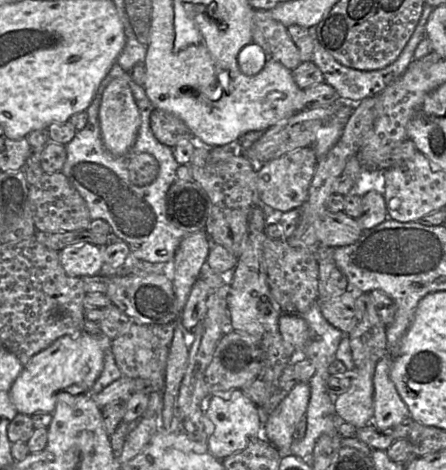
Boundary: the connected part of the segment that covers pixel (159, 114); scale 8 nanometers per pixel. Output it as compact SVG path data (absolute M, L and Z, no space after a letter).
M154 108L150 115L150 127L155 138L171 148L181 141L194 140L191 130L181 118L158 108Z

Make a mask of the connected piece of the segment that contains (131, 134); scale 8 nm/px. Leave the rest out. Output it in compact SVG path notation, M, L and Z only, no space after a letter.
M114 79L107 85L101 95L98 117L106 149L114 156L126 155L141 124L138 106L126 82Z

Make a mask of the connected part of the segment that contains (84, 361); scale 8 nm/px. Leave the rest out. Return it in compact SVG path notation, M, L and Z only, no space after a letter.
M80 332L62 336L49 347L35 354L8 391L17 412L28 416L38 412L52 413L63 398L90 394L103 370L104 356L106 351L111 349L111 342L103 334L93 336Z

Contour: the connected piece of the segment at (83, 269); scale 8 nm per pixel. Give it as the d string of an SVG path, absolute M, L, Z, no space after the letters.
M91 243L67 246L59 251L59 261L68 276L78 278L99 275L104 267L102 247Z

